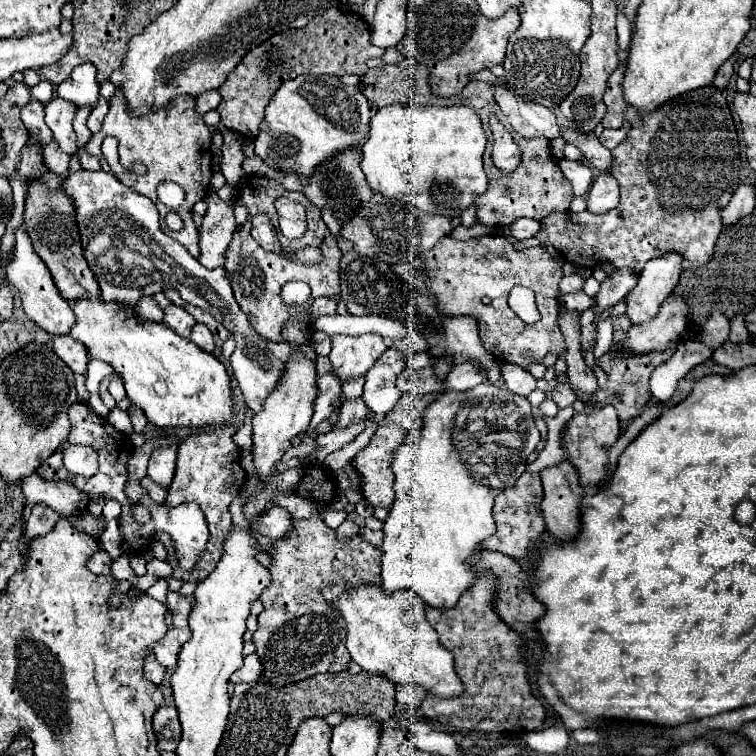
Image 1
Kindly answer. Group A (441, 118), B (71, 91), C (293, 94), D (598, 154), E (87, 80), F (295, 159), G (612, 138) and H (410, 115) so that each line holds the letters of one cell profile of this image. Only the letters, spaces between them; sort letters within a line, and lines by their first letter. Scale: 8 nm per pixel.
A H
B E
C F
D
G

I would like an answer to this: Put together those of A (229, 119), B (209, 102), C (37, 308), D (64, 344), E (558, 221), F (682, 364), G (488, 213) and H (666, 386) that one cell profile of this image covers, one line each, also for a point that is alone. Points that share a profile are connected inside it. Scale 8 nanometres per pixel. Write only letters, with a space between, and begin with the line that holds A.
A
B
C
D
E
F H
G

